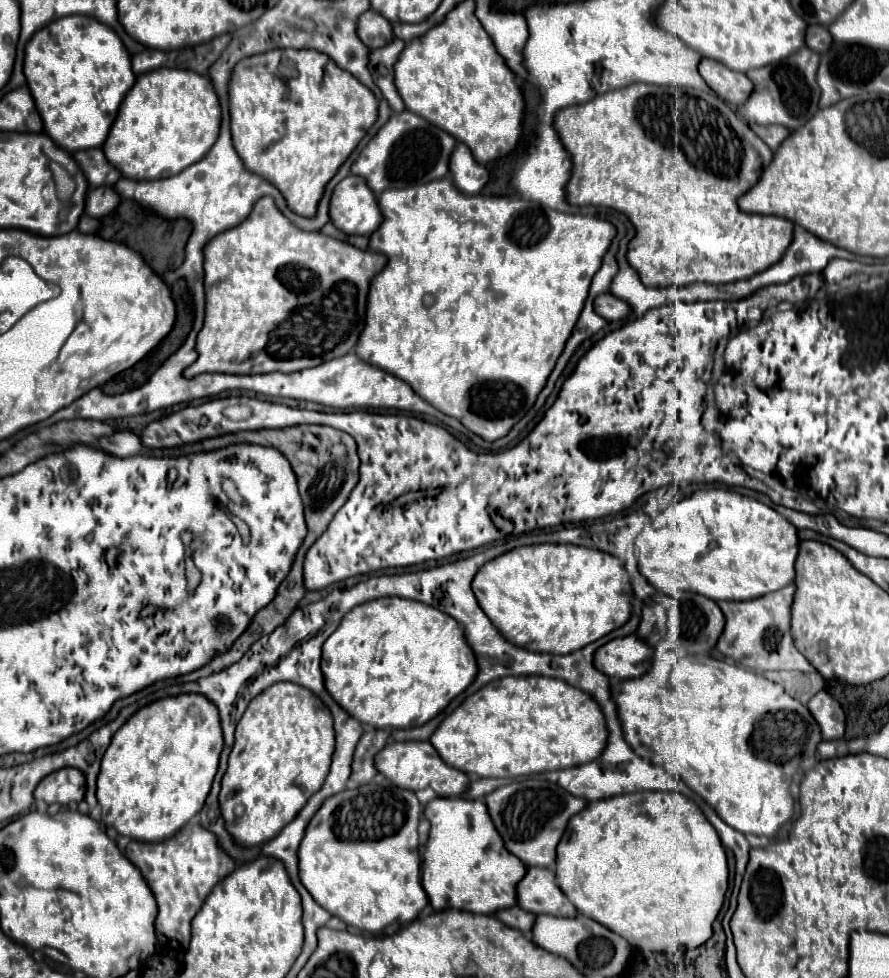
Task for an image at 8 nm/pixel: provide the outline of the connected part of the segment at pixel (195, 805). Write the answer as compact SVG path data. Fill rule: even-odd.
M180 693L180 695L170 695L170 697L162 697L158 701L152 701L148 703L146 707L138 709L118 731L116 735L112 737L112 743L108 745L108 751L104 753L102 757L102 767L100 767L100 775L98 775L98 791L96 791L96 797L98 797L98 803L102 807L102 815L106 815L106 825L116 829L120 835L128 835L130 839L136 839L136 841L162 841L170 835L174 835L180 827L184 827L192 817L196 817L200 813L200 809L204 807L204 801L208 797L208 791L210 791L210 785L212 785L212 779L218 771L218 759L220 759L220 753L222 753L222 747L224 747L224 737L222 737L222 731L220 731L220 715L214 707L214 703L210 699L204 699L204 695L196 695L196 693Z

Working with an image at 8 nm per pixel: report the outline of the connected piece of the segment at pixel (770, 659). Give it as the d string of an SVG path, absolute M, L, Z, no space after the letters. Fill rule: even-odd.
M792 583L780 591L774 591L764 597L750 599L750 601L720 601L718 605L726 617L726 627L716 647L726 657L754 671L770 671L770 669L816 671L808 663L808 659L804 659L804 655L796 651L796 645L792 643L790 609L792 609L794 593L796 593L796 585Z

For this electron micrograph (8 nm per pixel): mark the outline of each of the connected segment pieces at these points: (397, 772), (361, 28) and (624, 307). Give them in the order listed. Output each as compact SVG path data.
M392 741L388 743L378 755L376 755L376 769L384 773L396 787L420 791L426 787L432 787L440 797L460 797L464 791L468 791L470 777L460 773L458 769L446 765L432 743L428 741Z
M368 9L358 21L358 37L368 49L380 49L392 43L394 33L392 33L392 25L388 19L384 19L374 9Z
M606 293L596 297L594 301L594 309L598 315L602 315L606 321L620 321L626 319L632 311L628 309L628 303L624 303L622 299L616 299L614 295Z

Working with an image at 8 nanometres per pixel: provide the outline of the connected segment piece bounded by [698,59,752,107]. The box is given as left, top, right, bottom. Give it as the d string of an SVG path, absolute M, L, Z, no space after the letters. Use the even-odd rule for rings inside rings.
M702 59L698 71L718 97L722 97L724 101L736 107L744 105L744 101L752 93L752 81L748 81L744 73L730 71L726 65L714 59Z

